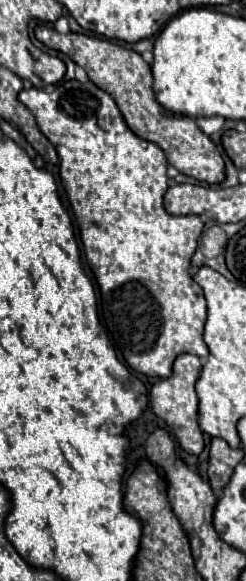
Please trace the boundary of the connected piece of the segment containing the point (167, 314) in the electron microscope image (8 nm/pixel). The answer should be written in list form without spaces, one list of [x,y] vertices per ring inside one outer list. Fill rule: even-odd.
[[[60,80],[48,88],[22,90],[18,98],[30,108],[38,128],[58,152],[62,186],[80,228],[86,262],[100,286],[102,320],[126,364],[144,376],[168,378],[178,354],[188,352],[206,358],[208,348],[202,340],[206,300],[202,288],[190,276],[190,258],[198,246],[204,224],[196,216],[170,216],[164,210],[162,198],[168,190],[168,162],[164,152],[156,144],[138,138],[126,126],[110,94],[90,80]]]

